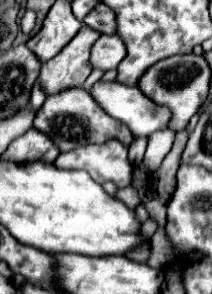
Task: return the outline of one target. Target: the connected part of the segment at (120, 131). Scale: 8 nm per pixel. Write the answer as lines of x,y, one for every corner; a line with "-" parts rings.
76,87
64,89
60,93
48,95
44,105
36,111
34,127
38,131
46,133
60,147
60,151
70,151
70,149
76,149
80,145
88,145
88,143
104,143
108,139
118,139
128,147
134,139
134,135
128,133
126,125
108,117
100,109
100,105
96,105
96,101
90,97
90,93
86,89
80,89
80,87
78,89

